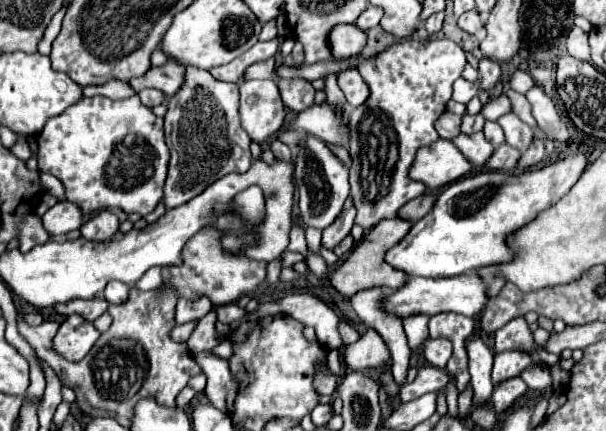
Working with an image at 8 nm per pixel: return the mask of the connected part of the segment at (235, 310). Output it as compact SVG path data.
M238 304L220 306L220 308L216 308L216 312L218 312L218 320L224 324L232 324L232 322L242 320L246 316L246 310L242 310Z

